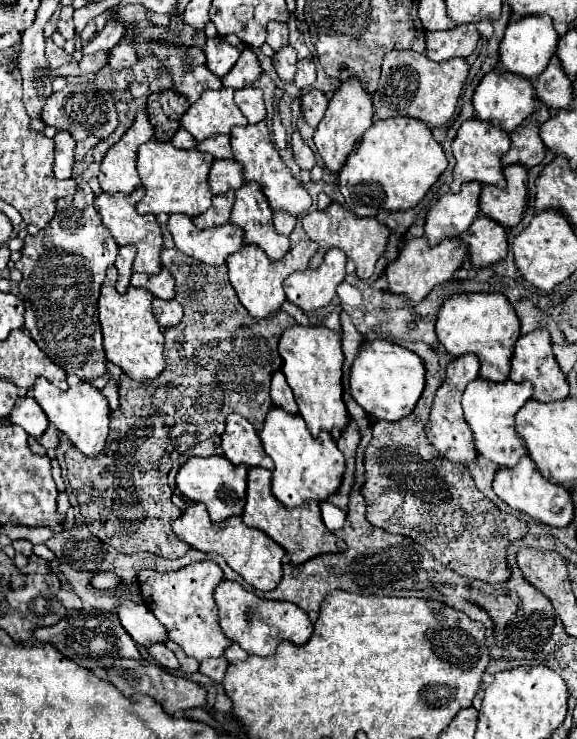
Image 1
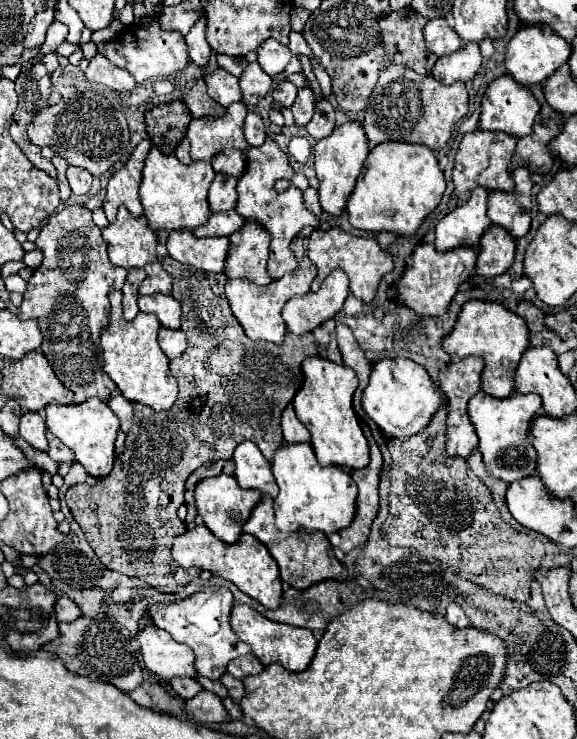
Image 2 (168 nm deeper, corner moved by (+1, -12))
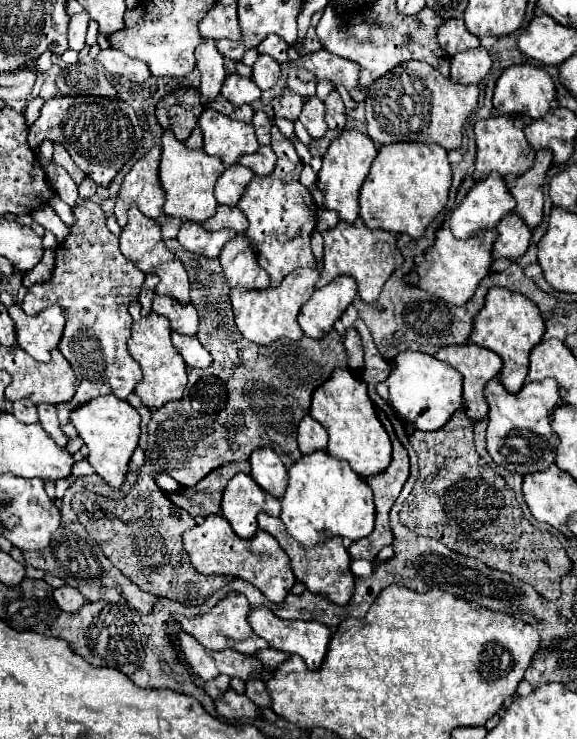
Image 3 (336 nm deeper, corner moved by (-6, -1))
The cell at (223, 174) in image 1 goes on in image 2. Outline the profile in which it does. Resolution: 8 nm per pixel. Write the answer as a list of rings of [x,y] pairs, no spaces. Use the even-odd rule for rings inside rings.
[[[216,174],[216,178],[212,180],[210,192],[208,192],[208,204],[212,212],[226,212],[236,208],[236,178],[232,176],[224,176],[224,174]]]

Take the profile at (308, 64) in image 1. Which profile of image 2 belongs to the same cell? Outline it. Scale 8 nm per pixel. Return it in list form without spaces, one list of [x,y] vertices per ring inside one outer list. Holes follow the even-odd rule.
[[[308,86],[298,88],[298,96],[292,104],[292,112],[294,112],[294,122],[298,126],[304,126],[310,122],[310,118],[314,114],[314,94]]]

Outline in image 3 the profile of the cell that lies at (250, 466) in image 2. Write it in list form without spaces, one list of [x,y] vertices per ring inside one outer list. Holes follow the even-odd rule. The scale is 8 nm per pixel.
[[[263,447],[255,449],[249,461],[251,461],[251,477],[255,479],[255,483],[273,497],[281,499],[287,489],[287,469],[281,463],[279,455],[273,449]]]

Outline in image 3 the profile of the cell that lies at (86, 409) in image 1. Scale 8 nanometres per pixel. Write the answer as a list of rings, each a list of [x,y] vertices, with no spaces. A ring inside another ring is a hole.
[[[105,395],[105,397],[97,397],[95,401],[89,401],[87,405],[75,409],[71,413],[71,423],[75,425],[85,445],[89,447],[87,461],[93,465],[95,473],[101,475],[115,491],[119,491],[119,487],[123,485],[129,473],[127,465],[131,461],[131,455],[139,445],[141,417],[137,409],[133,409],[127,401],[115,399],[113,395]]]

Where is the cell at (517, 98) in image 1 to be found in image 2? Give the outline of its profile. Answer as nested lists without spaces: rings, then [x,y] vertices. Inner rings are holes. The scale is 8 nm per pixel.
[[[504,74],[490,82],[486,88],[486,94],[482,98],[482,112],[480,112],[480,128],[482,130],[496,130],[506,132],[514,138],[522,138],[528,132],[532,132],[532,124],[540,112],[540,104],[532,96],[532,92],[526,86],[520,86],[512,76]]]

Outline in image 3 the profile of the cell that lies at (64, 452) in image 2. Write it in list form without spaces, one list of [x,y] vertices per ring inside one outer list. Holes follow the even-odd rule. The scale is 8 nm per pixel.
[[[89,199],[81,201],[75,205],[73,213],[77,217],[77,225],[71,227],[71,235],[57,249],[57,263],[51,281],[33,285],[23,299],[23,309],[29,316],[36,316],[56,301],[67,309],[67,325],[59,351],[71,363],[79,379],[79,387],[73,401],[59,405],[57,413],[61,429],[69,439],[78,436],[72,423],[69,423],[69,413],[73,409],[79,409],[87,401],[109,393],[119,399],[127,399],[143,377],[139,363],[127,351],[127,341],[131,337],[131,315],[127,307],[139,297],[145,281],[145,273],[121,255],[119,237],[107,229],[107,217],[97,203]]]

